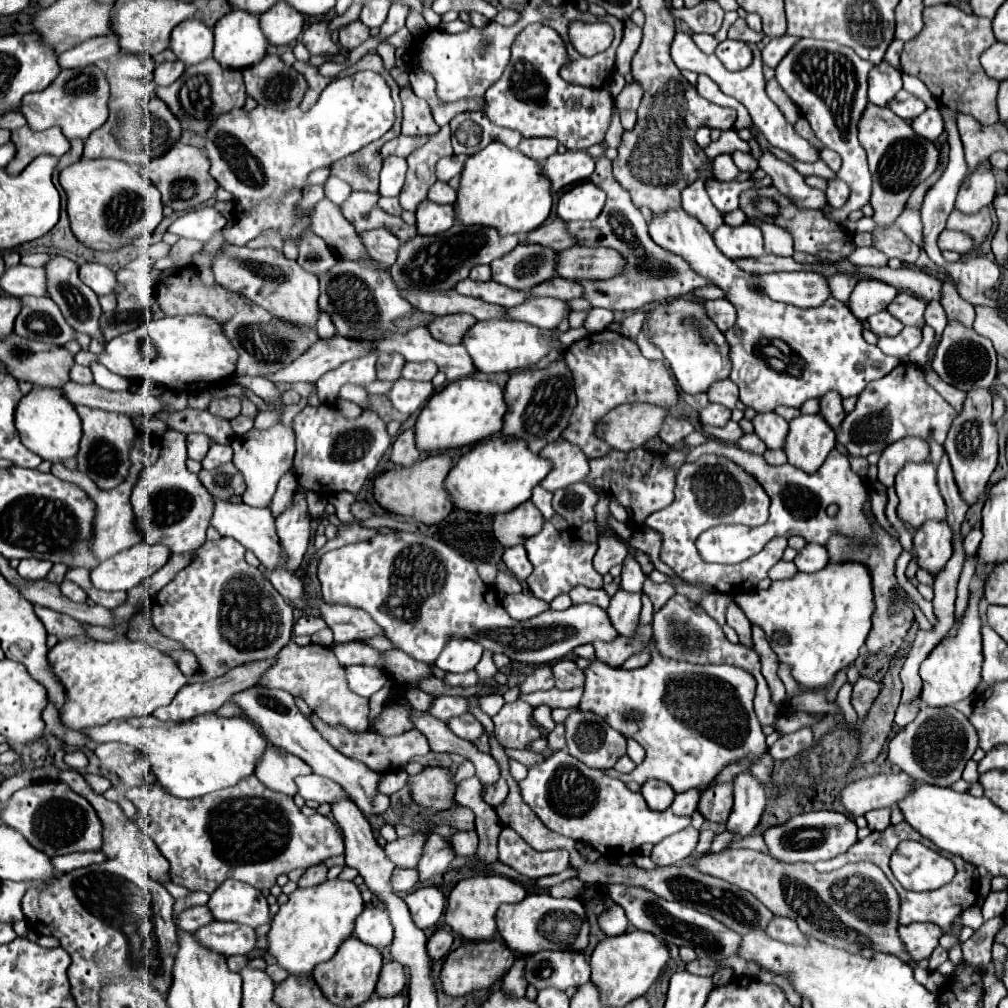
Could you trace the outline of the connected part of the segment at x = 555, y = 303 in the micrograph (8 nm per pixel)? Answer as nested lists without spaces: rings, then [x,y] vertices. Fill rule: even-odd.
[[[530,298],[516,308],[508,308],[512,320],[522,320],[538,328],[558,328],[558,324],[570,314],[568,302],[554,298]]]

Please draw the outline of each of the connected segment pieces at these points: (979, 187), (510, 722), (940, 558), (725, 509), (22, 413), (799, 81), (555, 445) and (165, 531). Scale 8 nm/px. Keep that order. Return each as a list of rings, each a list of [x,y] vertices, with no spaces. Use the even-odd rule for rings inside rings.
[[[986,160],[962,182],[956,198],[956,208],[964,214],[974,214],[980,208],[992,204],[994,194],[996,194],[996,182]]]
[[[522,700],[504,704],[504,708],[492,718],[496,724],[494,730],[496,740],[504,748],[518,748],[518,750],[528,748],[532,740],[540,738],[538,728],[530,724],[532,712],[534,708]]]
[[[926,522],[914,532],[918,568],[936,574],[952,556],[952,530],[946,522]]]
[[[700,456],[698,462],[684,464],[678,470],[676,500],[670,506],[650,514],[646,518],[646,526],[660,532],[662,536],[660,558],[680,578],[690,580],[690,582],[712,584],[724,594],[752,592],[756,590],[756,584],[768,576],[768,570],[782,558],[782,552],[788,546],[784,538],[770,540],[762,552],[734,566],[704,562],[694,546],[694,540],[704,530],[718,526],[718,524],[760,526],[768,520],[768,504],[770,504],[768,494],[758,484],[758,480],[754,480],[748,472],[744,472],[744,468],[738,468],[738,464],[734,464],[732,460],[726,460],[724,456]]]
[[[34,386],[20,402],[14,412],[16,430],[20,434],[22,444],[36,452],[40,458],[48,462],[62,462],[70,456],[76,456],[78,444],[82,438],[82,424],[74,410],[74,406],[62,394],[62,388],[50,386]]]
[[[802,38],[776,66],[776,80],[780,82],[782,90],[800,108],[800,112],[810,122],[812,130],[824,142],[824,146],[836,150],[842,156],[842,168],[836,172],[836,176],[850,186],[850,200],[846,208],[834,209],[829,205],[823,208],[825,216],[839,224],[842,224],[851,212],[860,210],[870,202],[872,178],[866,164],[866,152],[858,142],[858,120],[868,102],[866,78],[872,66],[872,62],[862,60],[848,46],[812,38]]]
[[[558,438],[556,442],[550,442],[546,448],[542,448],[542,452],[538,452],[538,456],[552,462],[552,470],[540,482],[540,486],[546,488],[548,492],[582,482],[590,472],[588,458],[584,456],[584,452],[580,452],[578,448],[574,448],[572,444],[568,444],[562,438]]]
[[[166,430],[164,450],[158,462],[146,466],[132,488],[134,498],[144,498],[144,508],[148,508],[150,518],[150,532],[142,526],[140,518],[136,518],[138,530],[150,544],[166,544],[172,552],[196,552],[206,542],[206,528],[214,512],[214,500],[210,492],[202,486],[196,474],[188,472],[186,458],[186,434]]]

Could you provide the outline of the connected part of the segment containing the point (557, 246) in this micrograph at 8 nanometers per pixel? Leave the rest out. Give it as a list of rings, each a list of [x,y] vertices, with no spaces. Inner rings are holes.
[[[556,218],[550,224],[544,224],[540,228],[536,228],[534,232],[526,234],[526,242],[532,244],[542,244],[542,246],[550,246],[554,250],[562,250],[562,248],[570,248],[574,244],[578,244],[572,236],[568,236],[566,232],[566,222]]]

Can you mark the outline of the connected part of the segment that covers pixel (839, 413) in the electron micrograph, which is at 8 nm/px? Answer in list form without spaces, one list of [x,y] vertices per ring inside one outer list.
[[[828,392],[826,396],[820,398],[820,412],[818,412],[828,424],[830,428],[834,428],[838,432],[842,420],[844,420],[844,408],[842,408],[842,398],[836,392]]]

